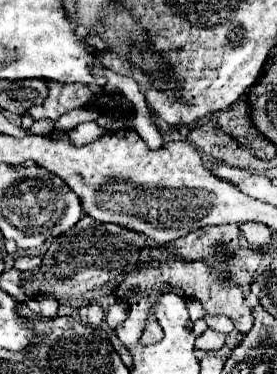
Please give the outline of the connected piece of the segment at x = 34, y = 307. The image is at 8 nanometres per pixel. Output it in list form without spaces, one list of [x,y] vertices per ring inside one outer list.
[[[35,299],[35,301],[27,301],[27,307],[39,317],[53,319],[53,317],[57,317],[59,303],[55,299]]]

